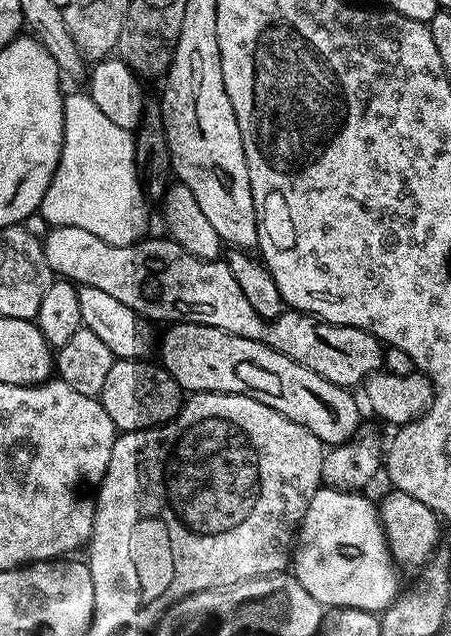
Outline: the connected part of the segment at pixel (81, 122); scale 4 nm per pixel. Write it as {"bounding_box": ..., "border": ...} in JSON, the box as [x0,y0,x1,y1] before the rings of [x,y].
{"bounding_box":[41,91,147,246],"border":[[[68,91],[63,97],[63,145],[57,170],[51,179],[49,190],[45,190],[41,216],[51,222],[62,222],[81,226],[89,234],[97,234],[110,244],[125,246],[137,244],[144,239],[147,228],[147,200],[143,197],[144,185],[139,179],[135,165],[135,137],[132,132],[115,125],[111,119],[93,103],[86,91]]]}

